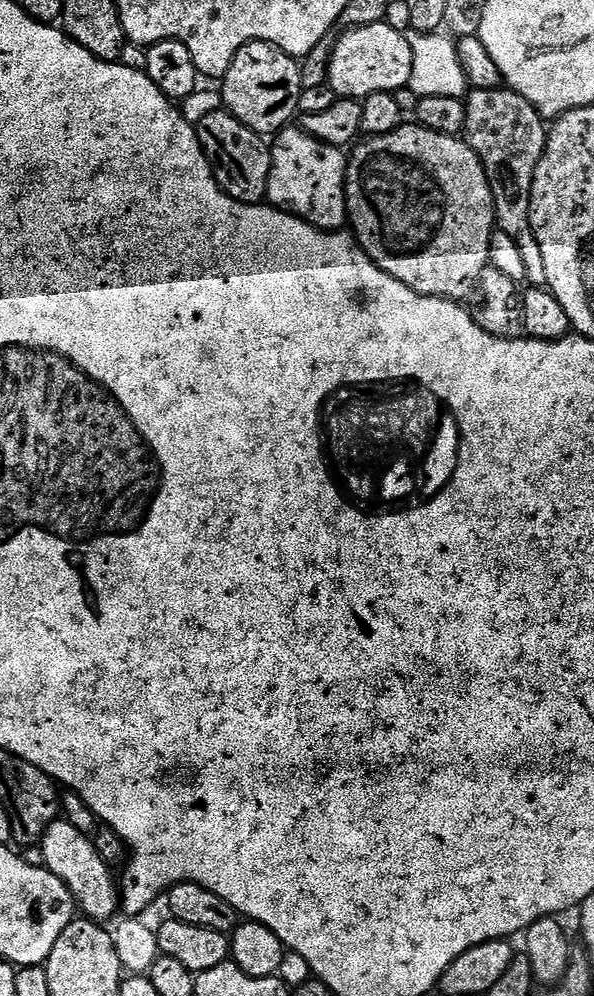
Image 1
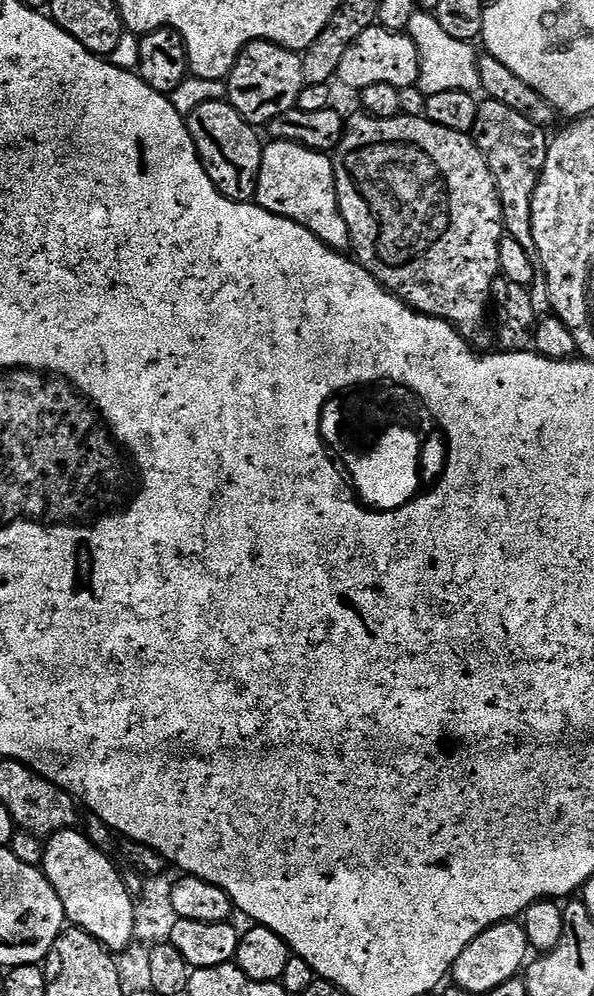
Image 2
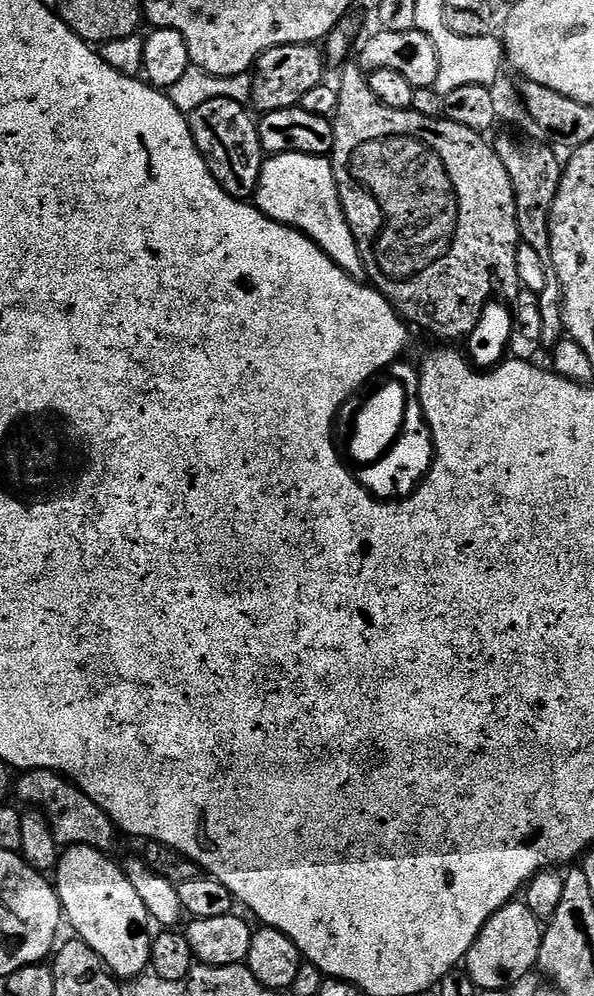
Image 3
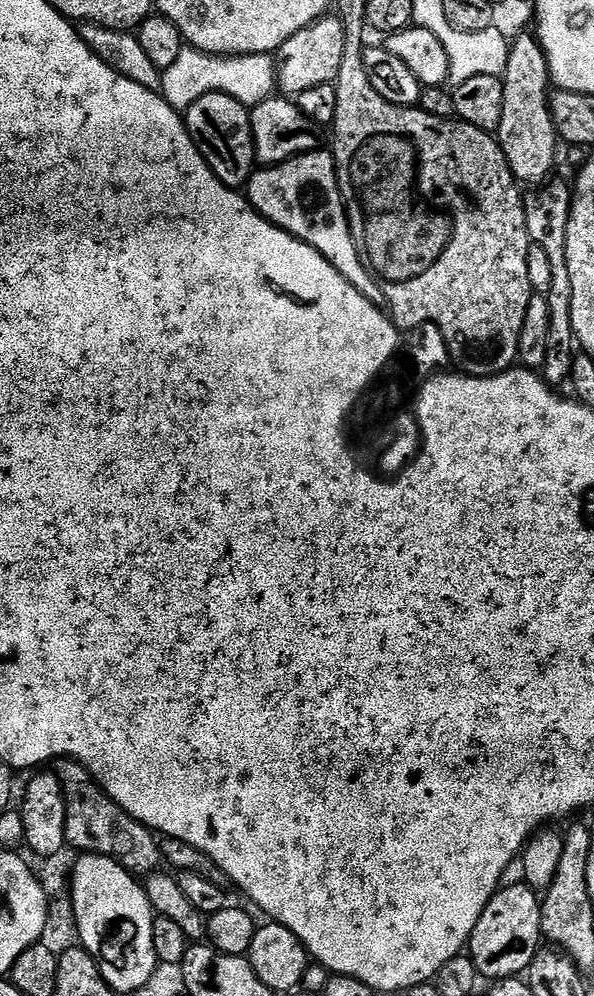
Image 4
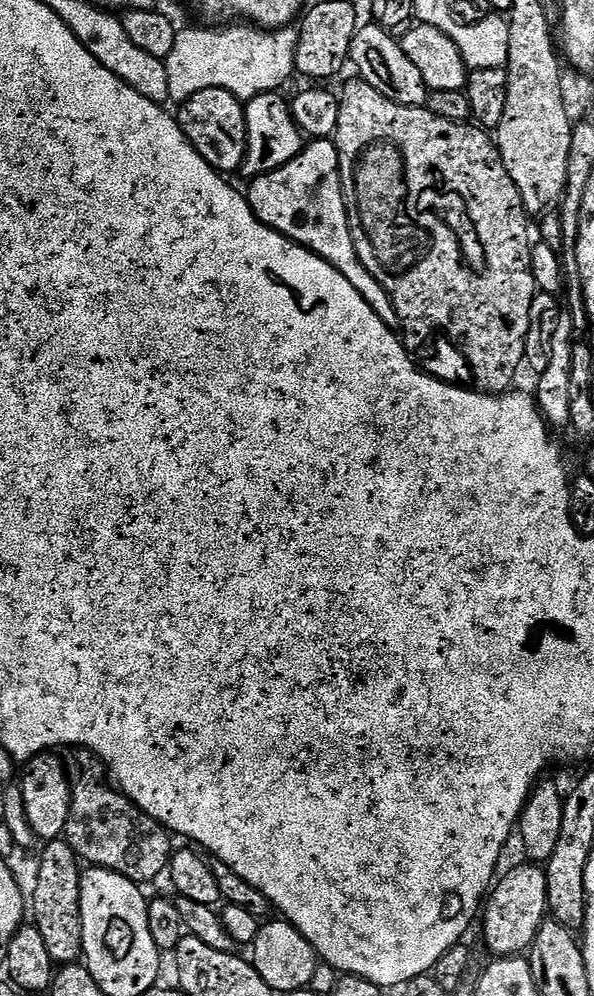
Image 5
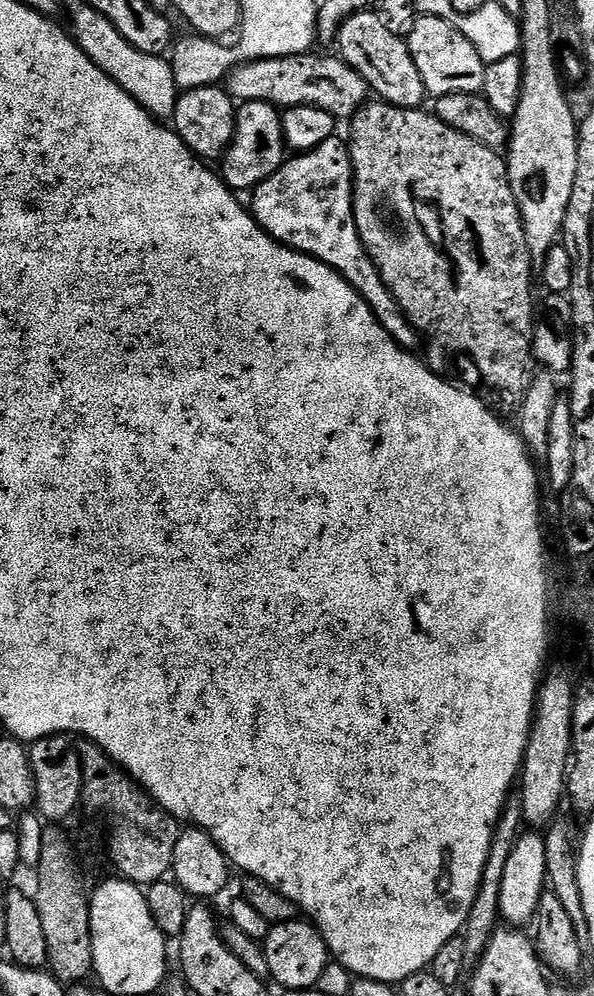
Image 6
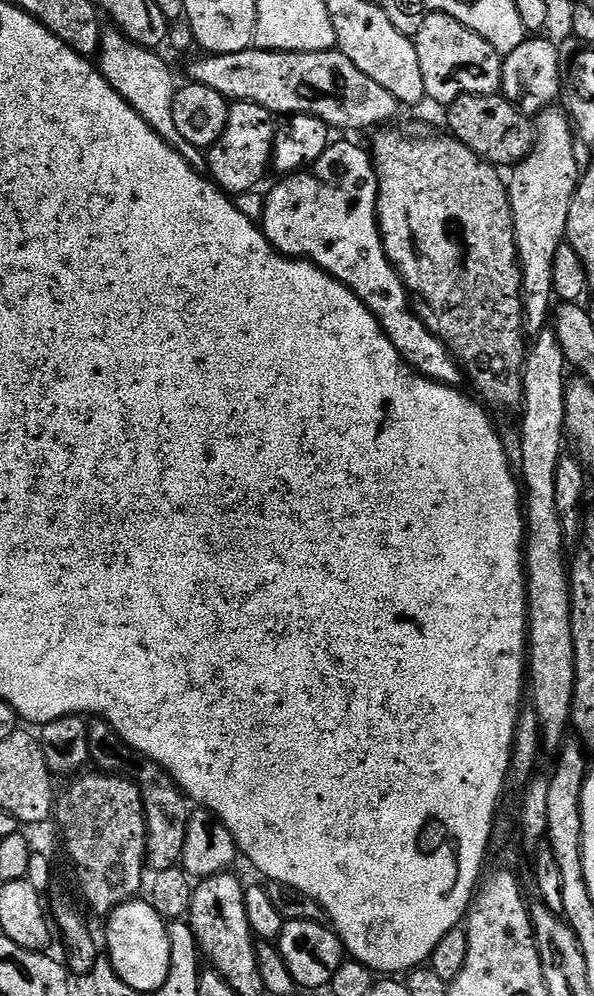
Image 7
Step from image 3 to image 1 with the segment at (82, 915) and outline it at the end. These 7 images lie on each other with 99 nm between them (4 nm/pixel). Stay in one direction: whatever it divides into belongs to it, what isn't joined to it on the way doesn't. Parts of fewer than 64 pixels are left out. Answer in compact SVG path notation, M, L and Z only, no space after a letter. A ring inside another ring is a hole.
M63 818L57 820L44 831L38 845L40 856L51 875L57 876L72 892L72 898L77 905L84 908L83 915L89 920L108 922L112 915L118 912L118 884L112 881L112 872L106 861L100 857L100 852L88 841L89 837L79 832L73 824Z

